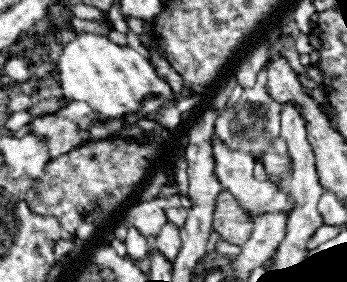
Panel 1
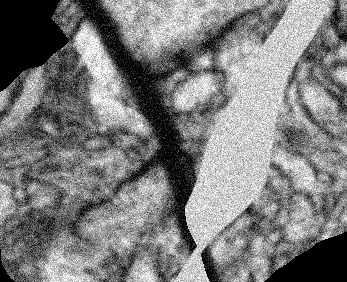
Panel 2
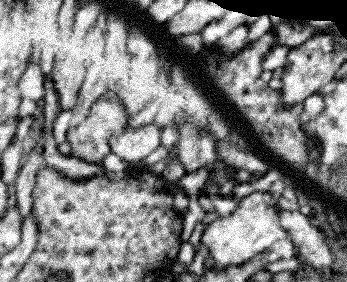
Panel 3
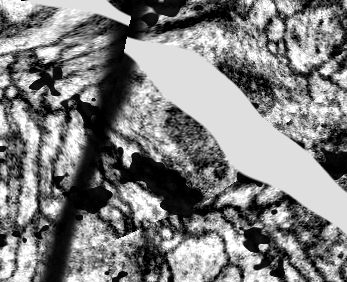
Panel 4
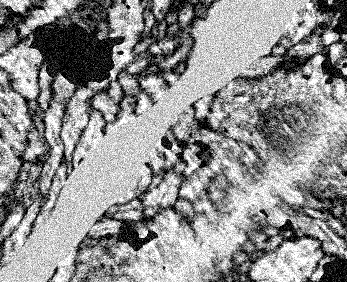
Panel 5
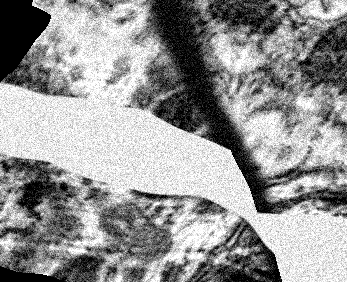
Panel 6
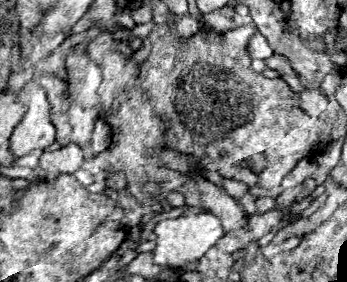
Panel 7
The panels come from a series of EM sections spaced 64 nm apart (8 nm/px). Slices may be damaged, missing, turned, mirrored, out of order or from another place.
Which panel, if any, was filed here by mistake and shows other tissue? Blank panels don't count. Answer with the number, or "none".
6

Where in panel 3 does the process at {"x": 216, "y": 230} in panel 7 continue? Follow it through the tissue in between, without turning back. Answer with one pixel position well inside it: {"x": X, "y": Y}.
{"x": 239, "y": 236}

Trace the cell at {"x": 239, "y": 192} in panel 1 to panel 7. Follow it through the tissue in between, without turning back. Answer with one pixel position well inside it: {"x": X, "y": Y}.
{"x": 74, "y": 127}

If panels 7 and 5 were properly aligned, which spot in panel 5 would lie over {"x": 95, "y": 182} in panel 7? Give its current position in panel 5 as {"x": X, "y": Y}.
{"x": 200, "y": 210}

